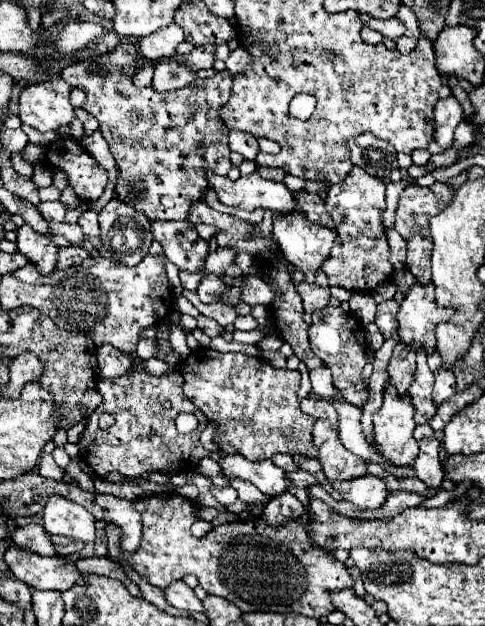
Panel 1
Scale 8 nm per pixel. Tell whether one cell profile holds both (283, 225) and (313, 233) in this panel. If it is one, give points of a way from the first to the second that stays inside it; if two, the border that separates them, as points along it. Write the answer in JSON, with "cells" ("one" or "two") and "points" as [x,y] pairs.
{"cells":"one","points":[[285,235]]}

